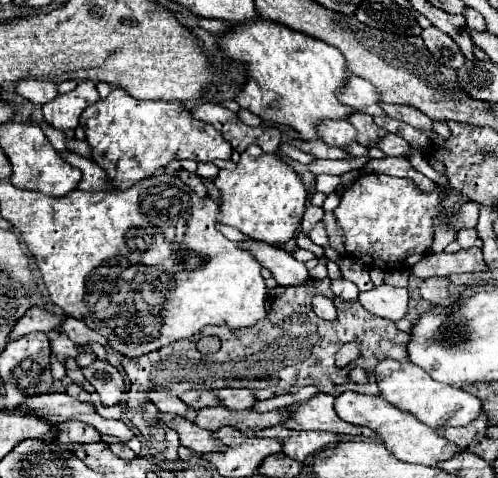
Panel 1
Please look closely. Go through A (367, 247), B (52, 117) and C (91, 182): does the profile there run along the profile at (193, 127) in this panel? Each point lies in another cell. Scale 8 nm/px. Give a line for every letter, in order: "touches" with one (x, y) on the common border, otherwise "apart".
A: apart
B: touches (85, 108)
C: touches (104, 170)

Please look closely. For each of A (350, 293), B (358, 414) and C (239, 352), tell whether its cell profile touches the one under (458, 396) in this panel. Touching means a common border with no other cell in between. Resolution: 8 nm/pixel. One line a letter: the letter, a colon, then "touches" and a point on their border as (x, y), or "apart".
A: apart
B: touches (407, 411)
C: touches (378, 363)

